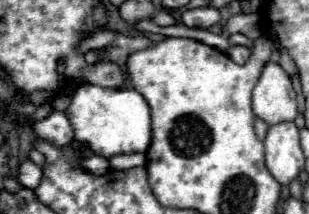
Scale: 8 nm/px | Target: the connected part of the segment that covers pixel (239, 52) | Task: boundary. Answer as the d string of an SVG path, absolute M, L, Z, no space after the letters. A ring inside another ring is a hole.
M230 46L228 48L228 56L234 62L246 62L250 58L250 48L246 48L246 46Z

